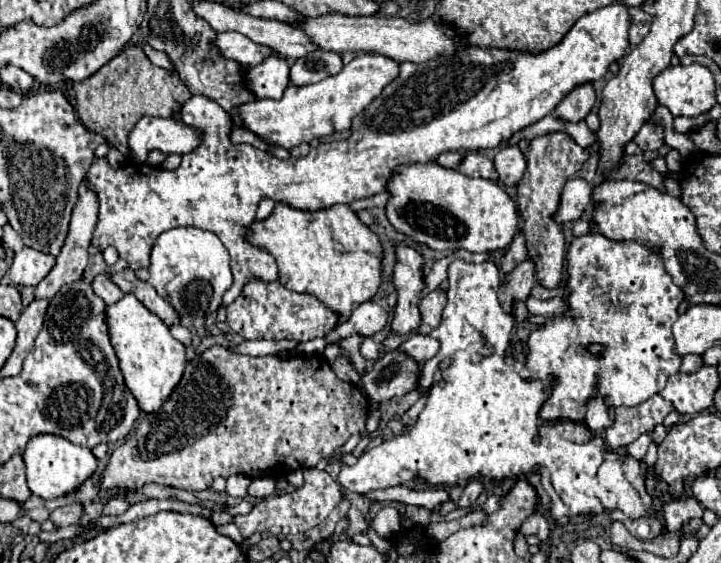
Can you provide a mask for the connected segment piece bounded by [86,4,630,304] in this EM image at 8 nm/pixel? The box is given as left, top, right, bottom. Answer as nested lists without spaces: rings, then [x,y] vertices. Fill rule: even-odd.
[[[610,4],[584,14],[558,42],[556,46],[542,52],[506,50],[506,48],[480,48],[468,46],[452,56],[438,56],[434,60],[414,64],[402,62],[398,76],[382,90],[382,94],[370,102],[354,120],[350,128],[350,138],[338,142],[322,142],[308,152],[304,158],[278,160],[266,150],[258,150],[250,144],[234,144],[230,140],[232,118],[216,102],[204,96],[192,96],[182,106],[182,122],[200,130],[200,146],[182,156],[182,164],[176,170],[158,170],[156,166],[142,162],[126,162],[120,168],[112,168],[108,158],[94,158],[86,180],[88,188],[98,196],[98,224],[94,230],[92,246],[104,252],[108,246],[118,250],[118,256],[128,262],[128,268],[148,268],[150,250],[156,238],[178,226],[194,226],[214,232],[226,250],[230,252],[230,268],[234,274],[232,288],[224,294],[224,304],[232,304],[248,278],[258,276],[264,282],[278,278],[278,268],[274,256],[248,240],[250,224],[256,220],[256,208],[260,200],[272,198],[274,202],[284,202],[296,210],[324,210],[334,204],[350,204],[354,200],[372,198],[386,190],[386,182],[392,170],[400,164],[412,162],[432,162],[442,152],[472,152],[480,148],[496,148],[504,144],[518,130],[542,120],[568,96],[576,86],[600,80],[608,66],[620,60],[628,48],[628,8],[624,4]]]

